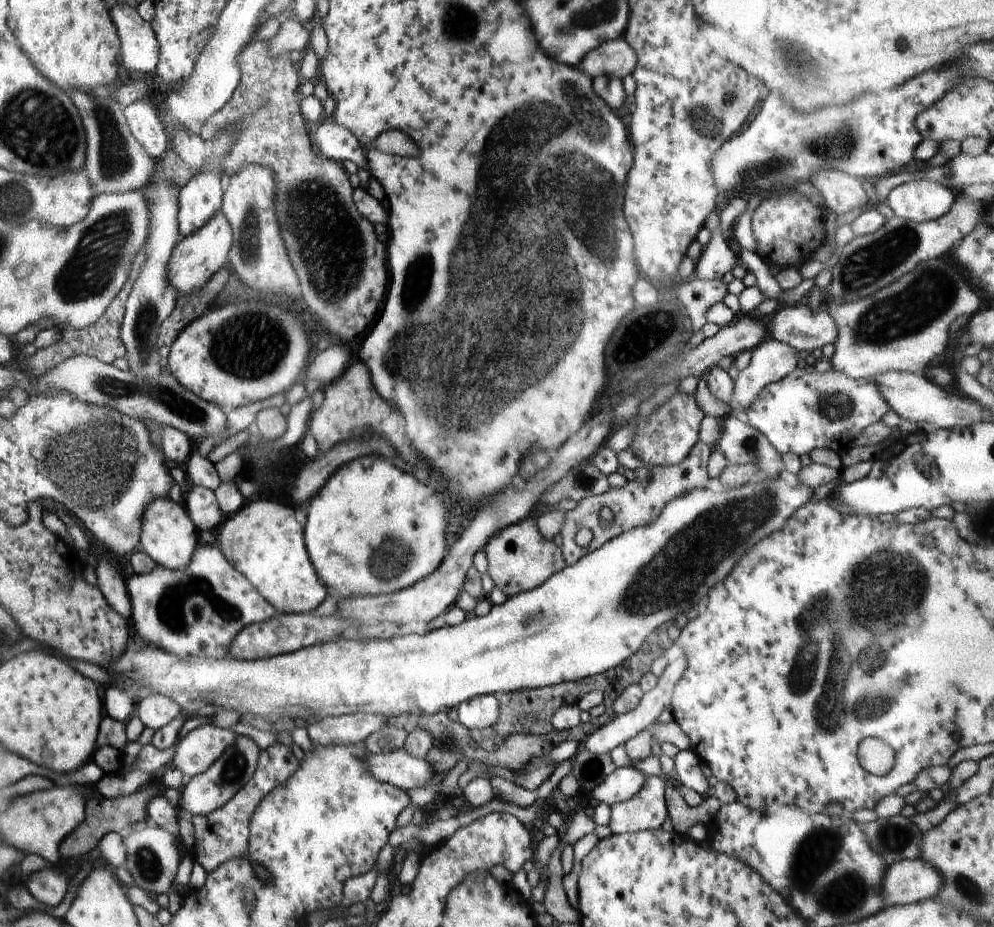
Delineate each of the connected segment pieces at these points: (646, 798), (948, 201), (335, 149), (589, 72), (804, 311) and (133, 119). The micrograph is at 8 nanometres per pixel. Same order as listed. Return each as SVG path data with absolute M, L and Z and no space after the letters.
M644 773L645 783L642 783L640 790L623 803L615 804L611 808L609 826L614 835L631 833L641 830L658 830L666 820L667 806L665 803L666 782L659 775Z
M927 179L897 186L886 200L897 217L918 222L940 219L954 201L950 188Z
M324 119L318 130L311 138L319 154L341 164L348 160L358 169L369 170L364 146L346 127L335 126L334 120Z
M622 36L588 52L576 68L590 80L601 74L622 80L633 73L636 63L637 54Z
M800 303L790 307L782 306L765 326L765 330L770 338L786 341L797 351L812 352L815 348L834 346L839 328L825 307L812 314L808 305Z
M142 99L124 107L125 120L138 142L155 160L161 160L170 149L169 136L159 114L147 99Z

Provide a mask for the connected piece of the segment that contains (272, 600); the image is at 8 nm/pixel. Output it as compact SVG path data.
M253 497L246 501L246 504L237 513L231 515L224 522L221 530L216 532L218 548L226 560L229 560L230 564L233 564L233 567L246 577L256 592L263 596L278 614L302 614L314 611L328 595L326 587L322 584L321 578L314 570L308 556L303 530L304 527L298 523L296 512L290 504L276 502L276 500L264 500L264 498L256 500L256 497Z

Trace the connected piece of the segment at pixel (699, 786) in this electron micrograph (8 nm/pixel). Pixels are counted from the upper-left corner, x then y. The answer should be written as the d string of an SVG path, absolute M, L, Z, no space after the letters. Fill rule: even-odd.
M690 749L679 751L673 760L677 774L675 783L683 791L690 789L702 795L710 788L708 779L700 769L702 761Z

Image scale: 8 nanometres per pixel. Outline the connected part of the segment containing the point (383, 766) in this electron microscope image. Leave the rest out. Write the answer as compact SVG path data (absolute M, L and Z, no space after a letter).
M402 749L390 750L386 754L368 752L363 758L374 780L405 791L424 786L436 774L427 758L412 756Z

